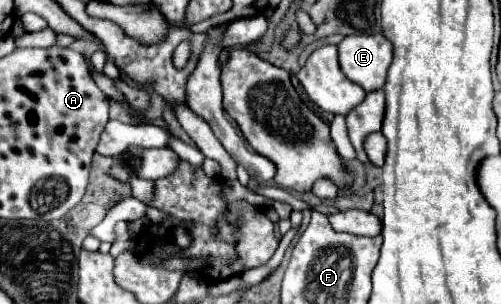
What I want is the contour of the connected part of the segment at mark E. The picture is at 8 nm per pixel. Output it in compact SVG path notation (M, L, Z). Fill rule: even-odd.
M382 33L344 37L338 45L338 53L344 75L364 87L364 91L384 87L392 63L392 43Z

